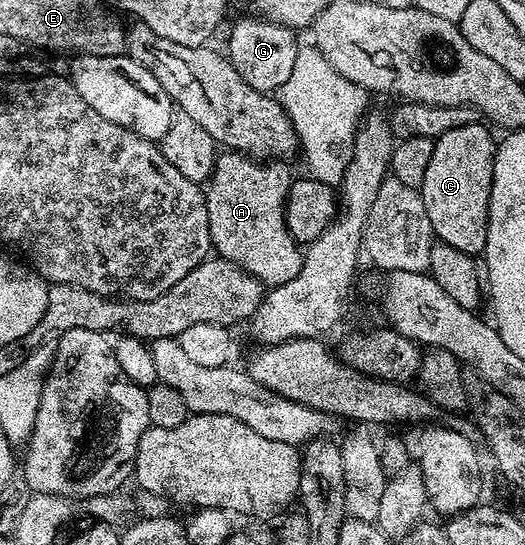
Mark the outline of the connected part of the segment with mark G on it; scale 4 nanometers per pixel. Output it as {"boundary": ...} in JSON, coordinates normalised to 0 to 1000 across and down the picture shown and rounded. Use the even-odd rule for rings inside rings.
{"boundary":[[[493,31],[472,33],[480,35],[453,37],[434,64],[434,110],[446,119],[446,127],[453,127],[469,156],[490,160],[505,171],[531,169],[533,160],[545,156],[545,147],[552,143],[552,132],[560,128],[560,105],[573,84],[564,73],[566,59],[558,51],[539,50]]]}

